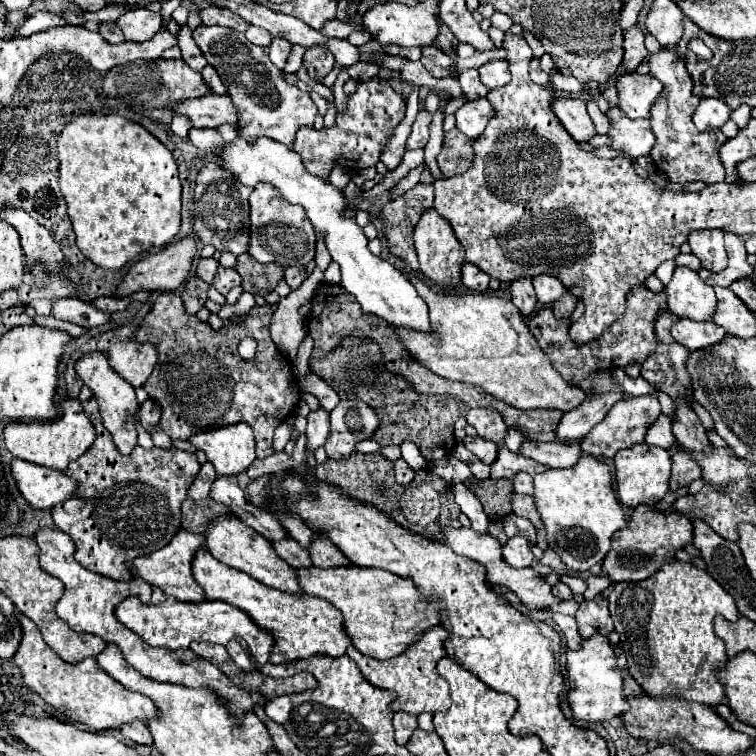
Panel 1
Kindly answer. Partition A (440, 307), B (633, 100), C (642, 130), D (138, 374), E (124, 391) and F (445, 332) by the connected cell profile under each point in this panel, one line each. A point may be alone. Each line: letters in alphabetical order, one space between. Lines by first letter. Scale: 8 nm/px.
A F
B
C
D
E

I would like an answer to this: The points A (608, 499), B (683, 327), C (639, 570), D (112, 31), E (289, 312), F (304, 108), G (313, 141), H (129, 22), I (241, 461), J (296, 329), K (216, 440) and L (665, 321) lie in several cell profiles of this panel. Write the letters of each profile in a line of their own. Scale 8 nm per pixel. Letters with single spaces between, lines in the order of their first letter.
A
B
C
D
E J
F
G
H
I K
L

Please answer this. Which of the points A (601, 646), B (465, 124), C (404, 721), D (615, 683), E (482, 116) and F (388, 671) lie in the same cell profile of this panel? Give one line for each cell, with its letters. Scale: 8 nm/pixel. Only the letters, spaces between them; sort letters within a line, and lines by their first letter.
A D
B E
C
F

